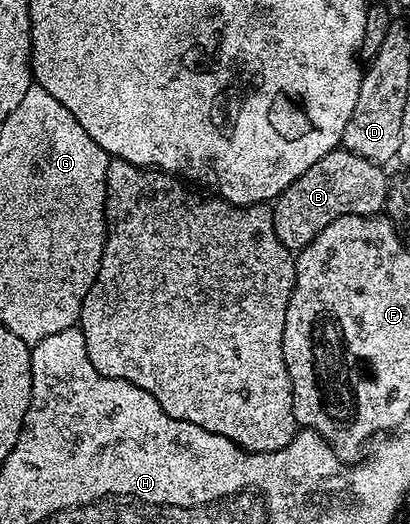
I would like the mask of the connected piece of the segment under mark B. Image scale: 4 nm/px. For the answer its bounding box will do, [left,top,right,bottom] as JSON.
[272,149,388,253]

